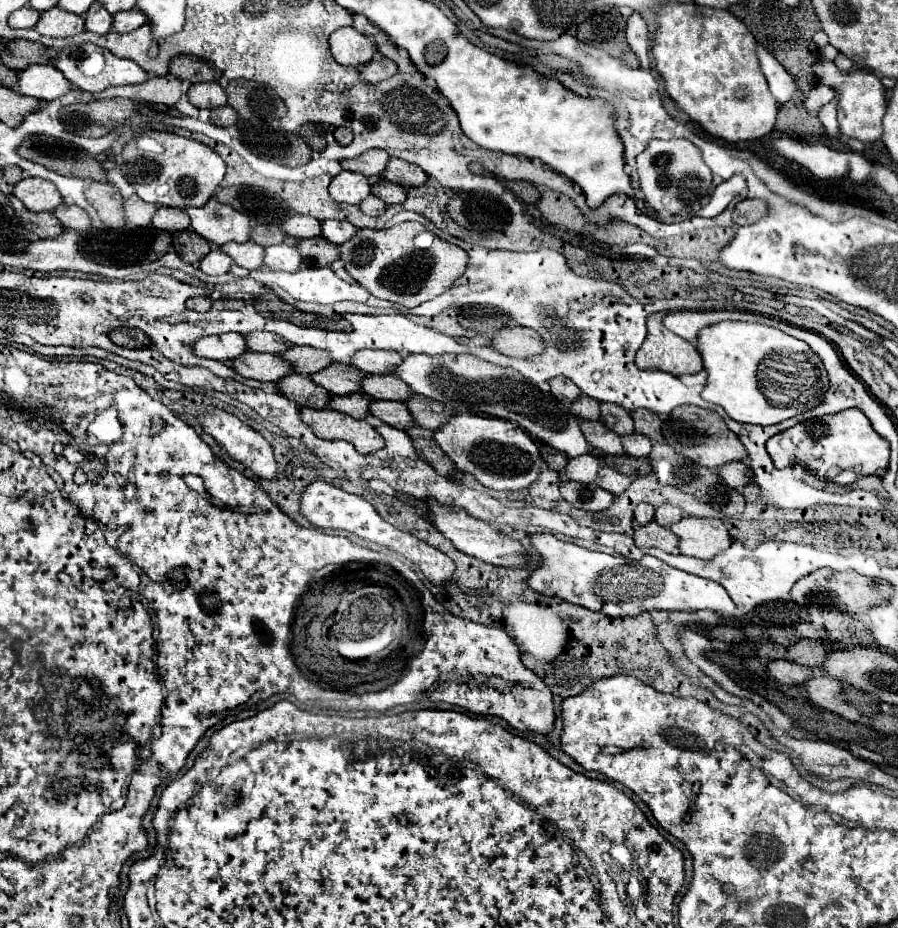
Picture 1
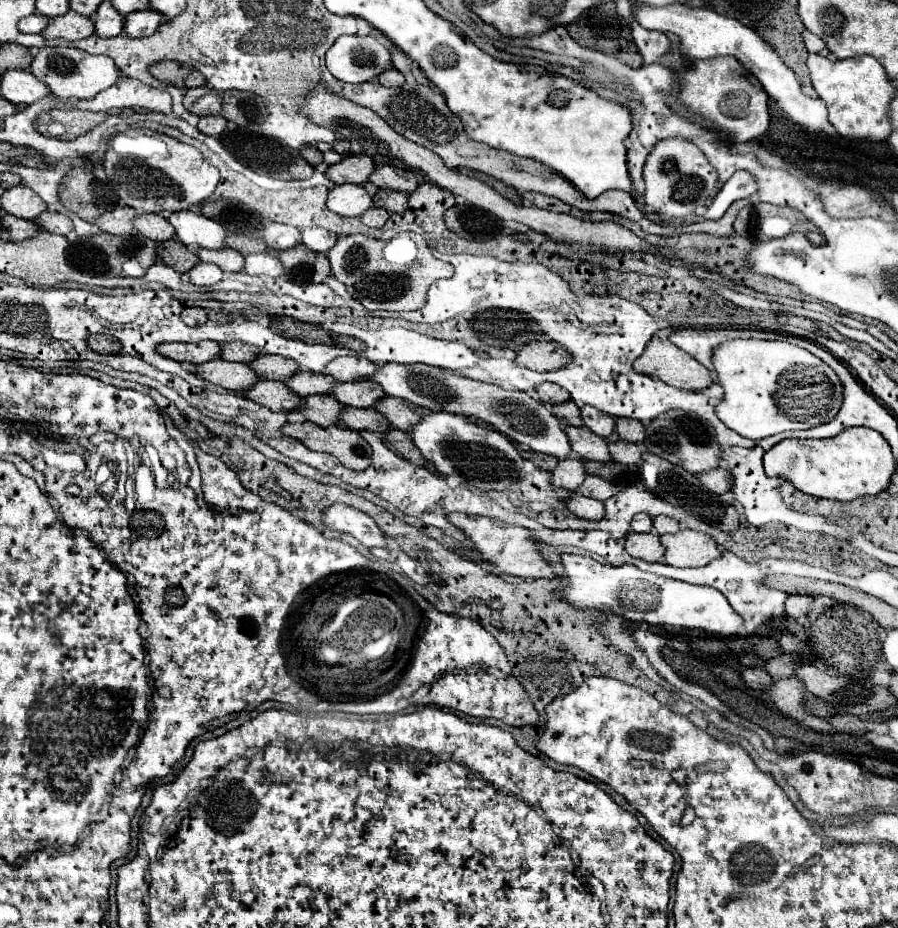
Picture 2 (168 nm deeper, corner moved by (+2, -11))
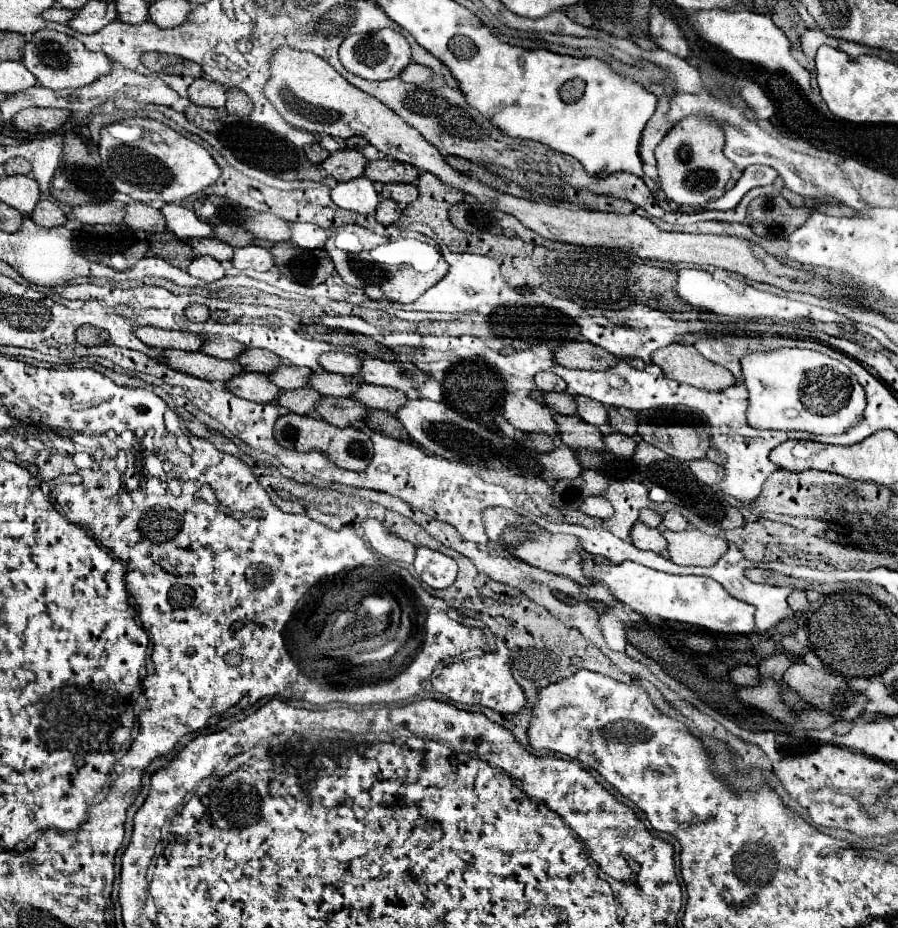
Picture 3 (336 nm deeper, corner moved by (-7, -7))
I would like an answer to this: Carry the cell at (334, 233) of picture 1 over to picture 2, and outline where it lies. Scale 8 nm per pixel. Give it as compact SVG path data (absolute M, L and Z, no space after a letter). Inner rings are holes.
M316 227L302 231L302 243L316 253L328 253L328 249L334 247L334 241L338 241L338 235L328 229Z

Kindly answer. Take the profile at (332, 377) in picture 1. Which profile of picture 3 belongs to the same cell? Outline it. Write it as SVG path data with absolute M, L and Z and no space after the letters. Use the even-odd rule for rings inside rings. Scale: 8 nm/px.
M281 365L271 375L267 375L279 389L299 389L307 385L307 377L311 375L309 369L295 367L295 365Z

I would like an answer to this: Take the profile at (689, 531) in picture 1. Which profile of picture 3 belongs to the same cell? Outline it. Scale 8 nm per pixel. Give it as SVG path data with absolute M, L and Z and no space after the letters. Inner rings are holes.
M699 529L685 531L663 531L667 539L667 555L677 565L715 565L727 551L727 541L715 535L705 535Z

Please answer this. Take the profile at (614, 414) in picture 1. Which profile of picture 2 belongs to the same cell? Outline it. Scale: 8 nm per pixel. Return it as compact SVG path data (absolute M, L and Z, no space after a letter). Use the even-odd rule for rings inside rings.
M590 405L582 407L580 411L582 411L584 425L586 425L590 431L594 431L596 435L600 435L600 437L606 439L606 437L610 437L610 435L614 433L614 419L612 419L610 415L606 415L606 413L590 407Z

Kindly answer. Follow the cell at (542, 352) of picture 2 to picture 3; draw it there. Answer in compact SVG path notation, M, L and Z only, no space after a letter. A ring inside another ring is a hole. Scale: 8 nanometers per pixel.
M567 341L555 351L555 361L569 369L587 369L587 371L603 371L617 365L617 359L591 343L581 341Z

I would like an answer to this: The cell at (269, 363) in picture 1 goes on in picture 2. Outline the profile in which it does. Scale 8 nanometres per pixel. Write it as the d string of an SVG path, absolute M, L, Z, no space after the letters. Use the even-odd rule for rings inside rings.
M224 359L196 365L196 375L228 391L246 391L258 381L258 375L254 373L254 369L250 369L248 363L230 363Z

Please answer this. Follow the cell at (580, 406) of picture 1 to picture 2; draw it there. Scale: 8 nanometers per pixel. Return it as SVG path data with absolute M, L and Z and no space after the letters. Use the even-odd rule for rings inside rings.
M574 401L554 405L554 415L560 419L560 423L564 427L568 427L568 425L576 425L576 427L584 425L584 421L580 417L580 409L578 409L578 405L574 405Z

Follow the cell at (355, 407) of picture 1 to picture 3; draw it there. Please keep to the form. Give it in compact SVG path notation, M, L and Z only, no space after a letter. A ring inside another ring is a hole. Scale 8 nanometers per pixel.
M301 387L301 389L293 389L293 391L281 391L279 397L275 399L275 403L297 415L311 415L315 411L315 401L319 401L319 399L321 399L321 395L315 389Z

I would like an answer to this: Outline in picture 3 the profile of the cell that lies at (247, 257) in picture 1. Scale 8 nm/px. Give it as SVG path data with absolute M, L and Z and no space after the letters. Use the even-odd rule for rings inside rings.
M207 237L207 239L187 239L187 243L193 247L195 255L209 255L217 261L229 261L229 257L233 255L233 247L215 239L215 237Z

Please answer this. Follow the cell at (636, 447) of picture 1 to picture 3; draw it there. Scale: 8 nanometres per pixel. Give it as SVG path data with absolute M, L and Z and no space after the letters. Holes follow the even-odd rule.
M609 433L609 435L603 435L603 443L617 457L629 459L637 447L637 437L629 437L623 433Z

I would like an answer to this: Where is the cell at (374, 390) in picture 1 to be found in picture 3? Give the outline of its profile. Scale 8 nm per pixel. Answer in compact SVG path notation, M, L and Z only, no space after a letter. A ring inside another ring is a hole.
M313 373L307 383L311 389L317 389L321 395L333 397L351 397L359 389L359 381L355 377L343 377L335 373Z

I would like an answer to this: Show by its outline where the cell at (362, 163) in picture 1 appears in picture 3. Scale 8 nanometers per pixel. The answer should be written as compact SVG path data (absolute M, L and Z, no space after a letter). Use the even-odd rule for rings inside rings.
M339 149L331 153L323 163L321 169L331 175L335 181L349 181L363 175L367 159L355 149Z

